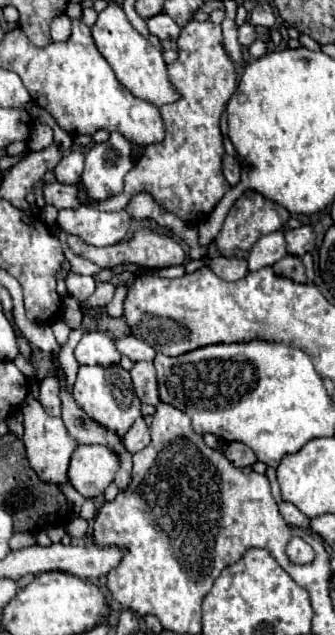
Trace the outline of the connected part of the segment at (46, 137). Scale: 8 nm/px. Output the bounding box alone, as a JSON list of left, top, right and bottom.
[28,125,54,151]

